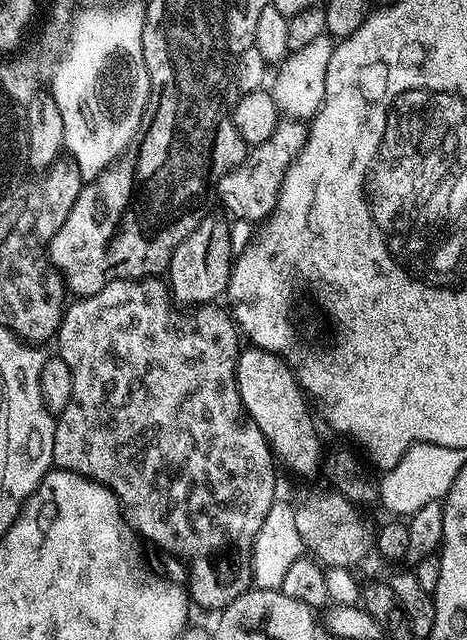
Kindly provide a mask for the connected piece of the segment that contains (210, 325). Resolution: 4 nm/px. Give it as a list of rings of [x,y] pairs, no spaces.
[[[158,277],[117,279],[104,285],[100,293],[75,298],[67,306],[56,336],[57,358],[62,359],[64,365],[68,365],[68,369],[72,369],[72,397],[66,408],[56,416],[52,445],[54,467],[57,470],[71,471],[86,479],[94,479],[100,485],[107,487],[128,512],[134,529],[145,542],[147,539],[148,542],[163,547],[168,554],[186,562],[186,571],[190,574],[189,602],[193,606],[195,603],[196,606],[203,607],[206,611],[214,611],[213,613],[221,612],[223,607],[236,601],[236,597],[251,590],[254,577],[252,566],[254,542],[260,533],[260,525],[264,525],[264,517],[268,517],[268,509],[272,509],[276,501],[274,495],[276,456],[270,450],[264,433],[256,429],[256,421],[252,421],[250,414],[244,409],[236,381],[240,332],[229,310],[225,306],[218,306],[214,303],[203,303],[191,306],[189,310],[183,309],[176,302],[169,286]]]

